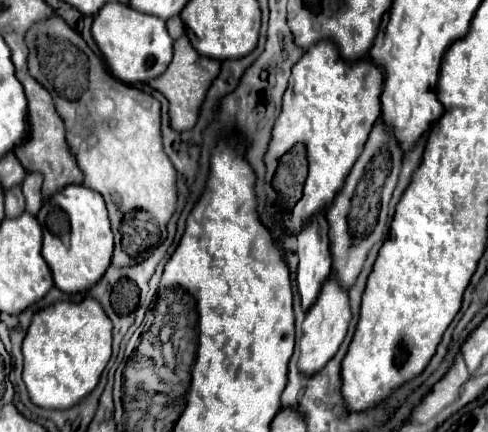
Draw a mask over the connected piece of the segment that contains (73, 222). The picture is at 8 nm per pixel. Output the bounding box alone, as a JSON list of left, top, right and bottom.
[37,185,113,293]

